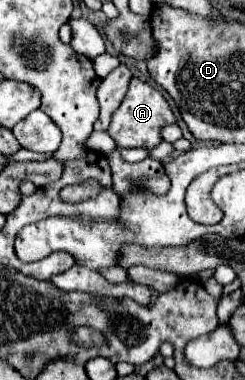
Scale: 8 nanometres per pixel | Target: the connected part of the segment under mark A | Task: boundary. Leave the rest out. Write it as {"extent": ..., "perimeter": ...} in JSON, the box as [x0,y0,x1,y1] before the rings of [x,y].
{"extent":[109,78,175,148],"perimeter":[[[131,78],[129,90],[125,94],[125,100],[121,106],[115,110],[111,126],[109,126],[109,136],[117,142],[121,148],[155,148],[161,142],[159,130],[167,124],[175,124],[175,114],[171,112],[167,100],[163,94],[153,88],[147,82],[141,82],[139,78]]]}

